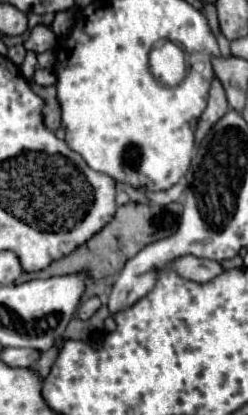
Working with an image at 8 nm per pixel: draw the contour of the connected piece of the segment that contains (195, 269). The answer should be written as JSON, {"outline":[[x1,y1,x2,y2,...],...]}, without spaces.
{"outline":[[193,255,175,259,173,267,181,277,185,277,189,281,195,281,195,283,209,283,211,279,215,279,215,277,219,277,223,273,223,269,221,269,221,265,217,261,197,259]]}

